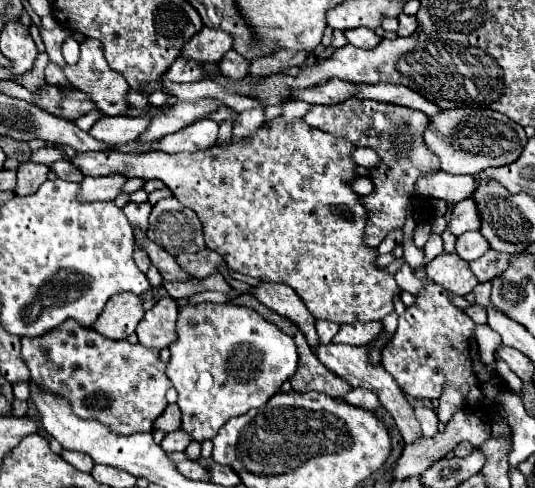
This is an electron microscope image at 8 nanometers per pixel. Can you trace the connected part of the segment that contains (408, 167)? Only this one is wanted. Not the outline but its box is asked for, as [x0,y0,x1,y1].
[304,98,440,248]

